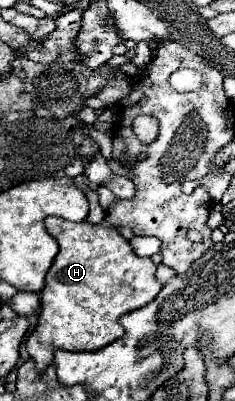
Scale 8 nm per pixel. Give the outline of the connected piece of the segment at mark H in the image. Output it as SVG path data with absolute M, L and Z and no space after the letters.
M46 217L44 221L48 233L58 241L60 251L46 275L46 287L40 293L40 317L36 329L26 341L30 357L36 361L36 369L44 371L52 363L52 351L98 351L108 343L124 335L120 317L148 305L160 293L162 285L156 281L156 265L148 257L138 257L130 243L120 235L120 231L108 223L92 225L88 221L70 223L60 217Z

